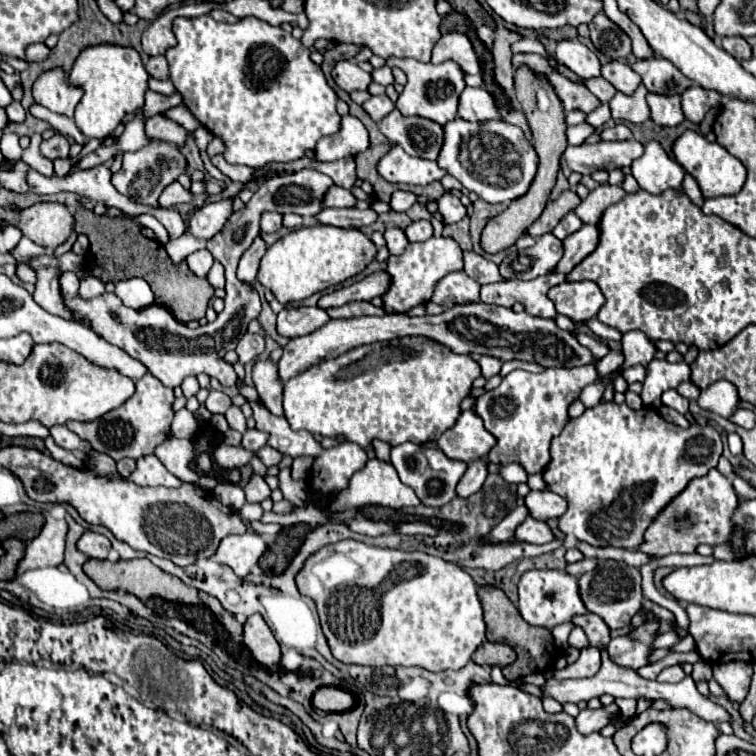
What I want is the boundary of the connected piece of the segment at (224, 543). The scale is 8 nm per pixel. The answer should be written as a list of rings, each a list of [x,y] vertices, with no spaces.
[[[245,532],[239,536],[223,538],[213,560],[231,566],[237,576],[245,578],[259,564],[259,558],[265,554],[265,550],[267,544],[259,534]]]

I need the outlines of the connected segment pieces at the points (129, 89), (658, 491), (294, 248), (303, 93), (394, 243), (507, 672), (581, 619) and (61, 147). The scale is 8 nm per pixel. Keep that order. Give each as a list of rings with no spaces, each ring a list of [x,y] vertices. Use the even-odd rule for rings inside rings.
[[[91,46],[85,48],[69,74],[71,86],[83,88],[83,98],[75,108],[77,128],[85,134],[85,138],[105,138],[109,136],[127,114],[133,114],[145,102],[147,86],[147,70],[141,62],[141,56],[133,48],[123,46]]]
[[[607,402],[607,404],[597,404],[595,408],[585,410],[583,416],[573,418],[567,422],[567,426],[563,428],[563,432],[553,438],[551,442],[551,462],[547,464],[547,470],[543,472],[543,478],[549,486],[549,490],[557,492],[559,496],[565,496],[569,502],[567,512],[559,518],[559,530],[575,536],[577,540],[589,542],[595,548],[605,548],[605,546],[619,546],[619,548],[637,548],[641,546],[645,528],[649,528],[649,524],[653,522],[653,516],[657,516],[657,512],[661,512],[661,508],[665,508],[665,504],[669,504],[669,500],[673,500],[673,496],[677,496],[677,492],[683,492],[685,486],[689,484],[689,480],[705,476],[711,468],[717,466],[717,460],[721,456],[721,434],[717,432],[717,428],[713,426],[699,426],[699,424],[691,424],[689,428],[679,428],[675,424],[665,422],[657,410],[653,408],[641,408],[641,410],[631,410],[627,404],[615,404],[615,402]]]
[[[311,226],[297,228],[279,238],[267,248],[257,280],[269,288],[281,304],[305,300],[315,292],[329,286],[341,284],[351,276],[357,276],[375,258],[377,248],[363,232],[355,228],[335,228],[335,226]]]
[[[211,16],[195,20],[173,20],[177,44],[165,52],[169,62],[169,78],[183,96],[183,104],[213,136],[225,144],[225,160],[229,164],[263,166],[267,162],[291,162],[315,150],[323,136],[339,130],[337,94],[327,84],[321,66],[309,58],[309,48],[295,40],[289,32],[271,26],[265,20],[247,16],[241,22],[217,22]]]
[[[387,228],[385,230],[385,240],[387,240],[387,248],[391,254],[399,256],[401,252],[405,252],[409,240],[405,236],[405,232],[401,228]]]
[[[495,586],[479,588],[479,600],[481,600],[483,612],[485,612],[487,634],[493,634],[497,642],[505,642],[517,652],[517,660],[511,666],[503,668],[503,676],[509,682],[513,682],[517,678],[523,678],[523,676],[529,676],[533,672],[545,672],[545,670],[555,666],[555,660],[563,652],[557,650],[555,644],[553,644],[553,650],[551,650],[553,636],[551,636],[551,632],[547,628],[533,628],[531,624],[525,624],[525,620],[521,620],[521,614],[517,612],[517,606],[503,594],[503,590],[499,590]]]
[[[597,614],[575,616],[573,622],[575,622],[577,626],[583,628],[583,632],[587,634],[591,646],[595,646],[595,648],[605,648],[607,642],[611,640],[611,636],[609,636],[611,630],[609,630],[609,626],[607,626],[607,624],[605,624]]]
[[[55,134],[53,138],[49,140],[43,140],[41,142],[41,154],[49,160],[55,160],[55,158],[67,158],[69,156],[69,140],[67,136],[63,134]]]

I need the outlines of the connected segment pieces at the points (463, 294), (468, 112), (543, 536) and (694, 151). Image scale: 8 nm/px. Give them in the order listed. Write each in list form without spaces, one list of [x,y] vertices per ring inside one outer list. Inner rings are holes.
[[[451,272],[449,276],[445,276],[437,282],[431,302],[439,304],[443,308],[479,302],[479,284],[475,280],[469,280],[469,276],[465,276],[465,272]]]
[[[465,88],[459,98],[459,118],[469,122],[503,120],[493,94],[485,88]]]
[[[531,514],[517,526],[515,530],[516,541],[523,541],[534,544],[545,544],[555,540],[553,530],[549,528],[547,522],[535,520]]]
[[[687,130],[681,138],[677,138],[677,142],[673,144],[673,154],[675,154],[675,160],[699,182],[699,188],[705,198],[733,196],[733,194],[741,192],[741,188],[747,180],[745,166],[733,154],[729,154],[717,142],[709,142],[703,134],[699,134],[695,130]]]

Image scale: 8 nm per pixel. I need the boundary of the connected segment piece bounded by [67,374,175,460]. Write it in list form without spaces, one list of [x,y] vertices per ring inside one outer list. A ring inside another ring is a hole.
[[[145,374],[135,382],[137,390],[135,394],[121,404],[119,408],[107,412],[99,420],[93,422],[67,422],[67,428],[87,440],[97,452],[111,456],[113,460],[121,460],[125,456],[137,460],[141,456],[147,456],[159,446],[169,434],[171,434],[171,420],[175,416],[173,412],[173,388],[165,388],[161,380],[157,380],[153,374]]]

